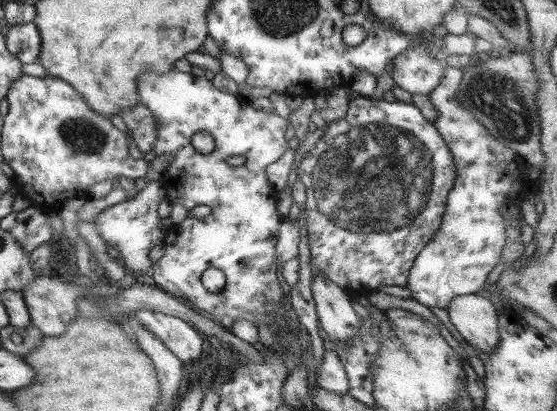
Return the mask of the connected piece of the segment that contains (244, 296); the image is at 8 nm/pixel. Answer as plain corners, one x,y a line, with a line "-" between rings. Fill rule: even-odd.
174,69
166,70
164,73
155,74
154,72
142,72
142,75
137,75
135,77
135,83
137,92
137,101
140,102
144,107
147,107
152,113
152,117
155,121
155,128
157,129
157,134
154,140
154,143
151,147
151,152
157,155
170,155
170,161
168,166
163,170
160,174
160,178
162,180
161,186
164,188
166,198
170,205
182,205
186,210
193,208
195,205
208,205
210,207
210,212
207,216
202,219
196,219
192,216
187,216
181,223
178,224
178,231
170,231
170,237
168,237
168,233
164,232
164,255
151,266
150,276
154,280
155,287
160,288
161,291
164,291
167,295
176,297
181,297
182,299
188,301
195,306
195,310
204,314
205,316
209,316
213,321
216,322
219,317
222,315
226,315
226,317
230,317
230,319
246,319
246,321
250,321
252,325
258,327
258,325
266,325
266,327
272,327
273,335
275,342
279,343
279,347
281,347
281,351
284,352
284,361
288,362
289,360
286,357
286,351
288,351
288,347
290,347
290,341
288,340
288,335
292,335
292,339
294,341
300,341
300,323
296,321
295,318
290,318
284,316
286,313
286,309
284,309
284,303
282,303
282,299
284,299
284,293
282,292
282,288
280,288
280,283
277,279
277,269
276,269
276,255
275,255
275,246
276,241
278,240
278,229
280,221
282,220
282,216
278,213
276,209
276,191
271,188
271,185
267,182
264,176
264,168
266,165
270,165
273,161
276,161
288,149
288,144
286,139
284,138
284,130
286,127
287,121
278,116
273,112
264,112
261,110
254,110
249,103
249,100
241,97
240,95
234,95
231,93
226,93
223,91
218,91
212,84
210,80
210,76
193,76
190,72
181,72
-
198,131
206,131
206,133
210,134
214,140
214,148
210,153
201,154
196,152
194,148
190,145
190,137
192,137
193,133
-
236,155
242,155
245,161
239,166
232,166
226,163
226,159
228,157
236,157
-
214,268
220,270
220,272
224,273
224,287
220,289
220,291
216,291
216,293
208,293
204,287
202,287
202,283
200,283
200,275
204,269

